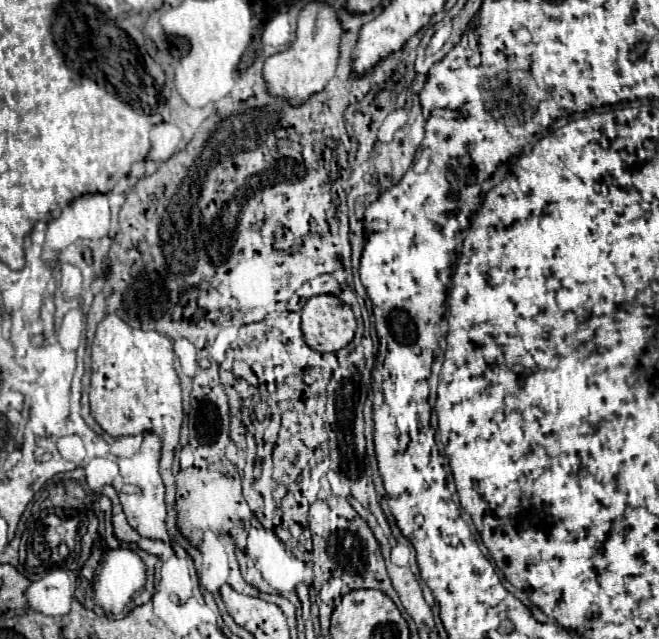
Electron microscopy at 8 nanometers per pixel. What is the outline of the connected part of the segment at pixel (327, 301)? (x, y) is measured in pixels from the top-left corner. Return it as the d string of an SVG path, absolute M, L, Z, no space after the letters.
M313 296L303 306L301 330L311 350L337 352L353 340L355 316L353 310L337 296Z

